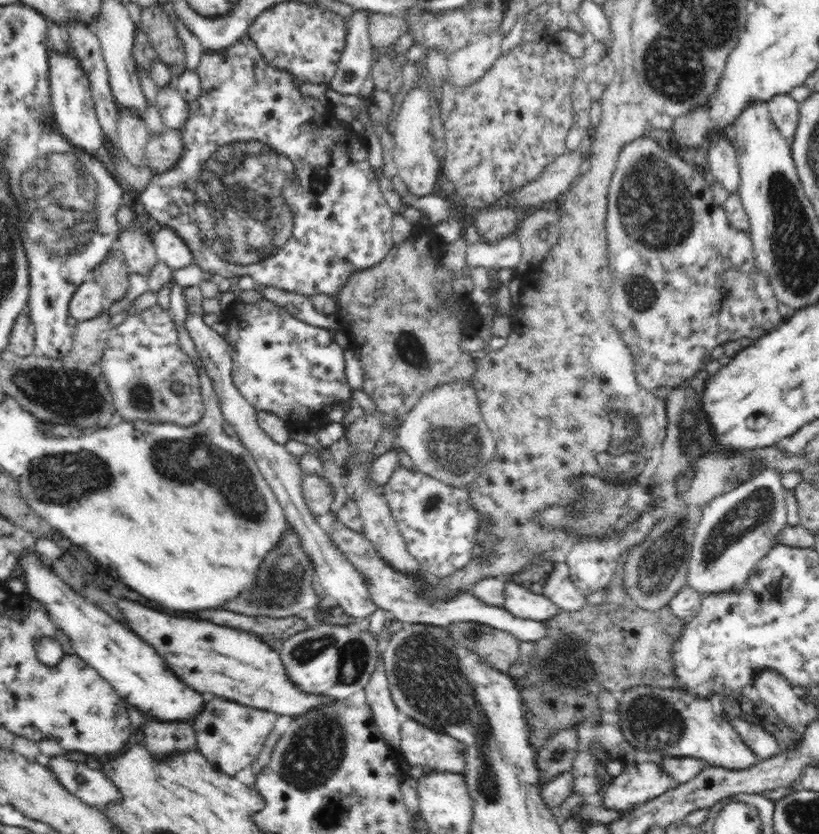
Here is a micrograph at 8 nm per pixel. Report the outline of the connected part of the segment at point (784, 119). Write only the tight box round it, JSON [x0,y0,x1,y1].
[767,94,799,140]

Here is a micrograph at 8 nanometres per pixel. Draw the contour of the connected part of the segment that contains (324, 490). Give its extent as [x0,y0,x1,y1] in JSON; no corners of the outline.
[302,474,334,518]

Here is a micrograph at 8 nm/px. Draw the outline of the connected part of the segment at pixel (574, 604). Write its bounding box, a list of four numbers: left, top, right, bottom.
[542,562,586,611]

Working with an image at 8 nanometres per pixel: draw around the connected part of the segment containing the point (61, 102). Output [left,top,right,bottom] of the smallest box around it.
[49,48,103,156]

